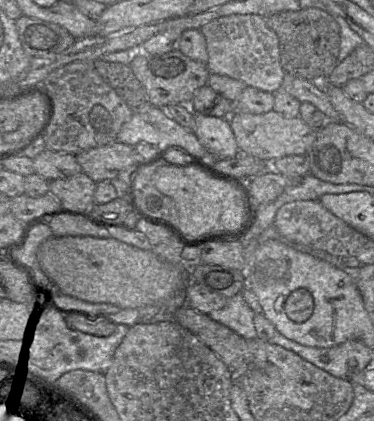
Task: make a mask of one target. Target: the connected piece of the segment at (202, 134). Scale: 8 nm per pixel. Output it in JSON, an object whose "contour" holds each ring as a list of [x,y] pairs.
{"contour":[[[194,112],[194,134],[216,158],[232,158],[239,152],[229,118]]]}

